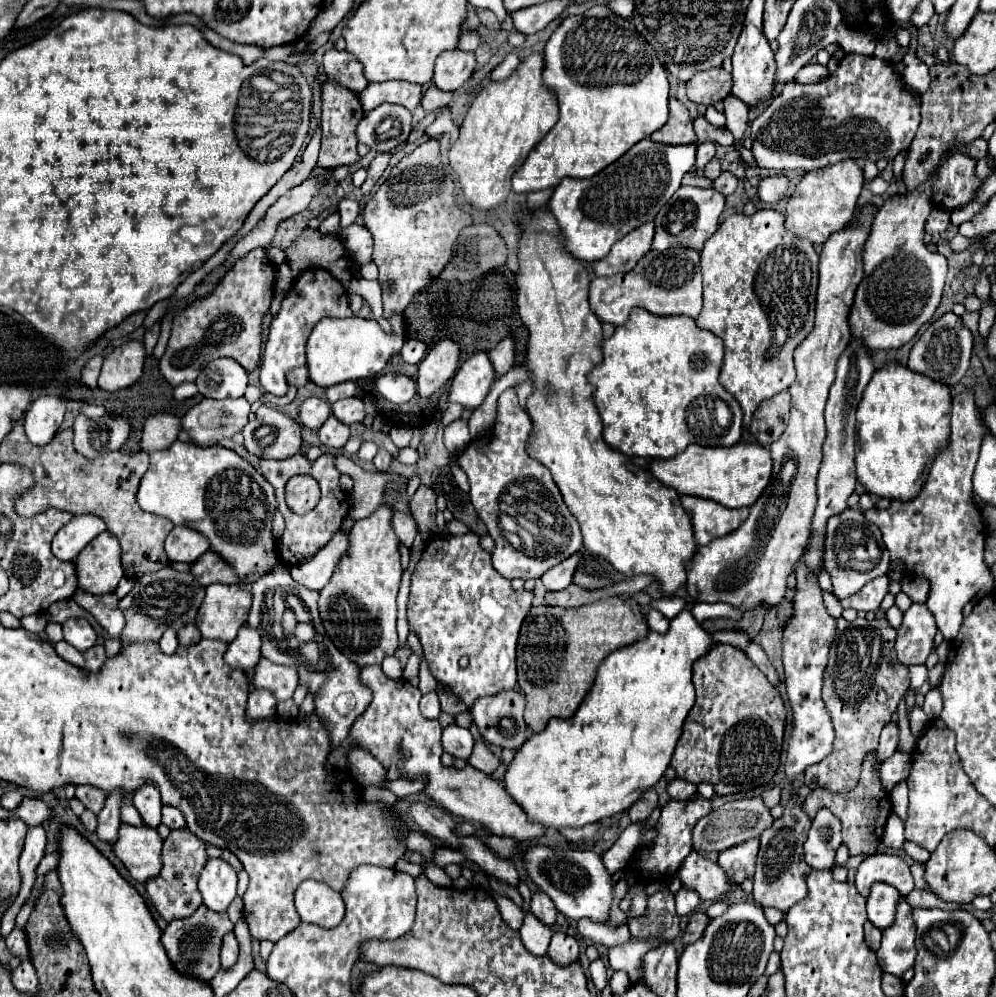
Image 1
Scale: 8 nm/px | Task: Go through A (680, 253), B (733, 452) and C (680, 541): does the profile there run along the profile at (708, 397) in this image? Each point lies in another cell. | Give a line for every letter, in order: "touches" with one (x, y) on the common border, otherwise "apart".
A: touches (654, 314)
B: touches (695, 444)
C: touches (597, 409)

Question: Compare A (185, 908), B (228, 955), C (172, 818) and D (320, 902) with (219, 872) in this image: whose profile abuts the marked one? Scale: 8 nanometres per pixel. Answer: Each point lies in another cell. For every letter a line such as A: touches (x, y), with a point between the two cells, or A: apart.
A: touches (197, 881)
B: apart
C: apart
D: apart

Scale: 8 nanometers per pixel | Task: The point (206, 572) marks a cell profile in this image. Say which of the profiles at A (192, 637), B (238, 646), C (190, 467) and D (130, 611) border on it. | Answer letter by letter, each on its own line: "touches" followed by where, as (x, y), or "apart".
A: apart
B: apart
C: touches (227, 564)
D: touches (196, 579)

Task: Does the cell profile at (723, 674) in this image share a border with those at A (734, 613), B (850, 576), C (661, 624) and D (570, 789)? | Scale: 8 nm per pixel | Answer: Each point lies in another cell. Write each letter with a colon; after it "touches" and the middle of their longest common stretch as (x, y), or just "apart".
A: apart
B: apart
C: apart
D: touches (693, 703)

